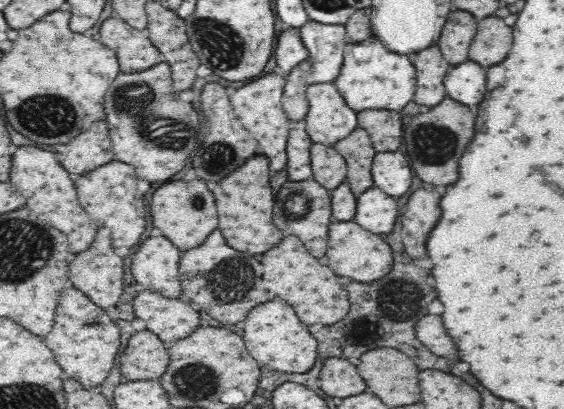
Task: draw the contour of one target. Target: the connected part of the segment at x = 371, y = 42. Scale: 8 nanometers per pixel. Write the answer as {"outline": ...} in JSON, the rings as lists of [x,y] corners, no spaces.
{"outline":[[[375,37],[365,39],[361,43],[353,43],[345,47],[345,61],[339,77],[335,79],[343,99],[349,103],[353,111],[363,109],[389,109],[401,111],[415,93],[415,69],[407,55],[391,53],[383,47]]]}

